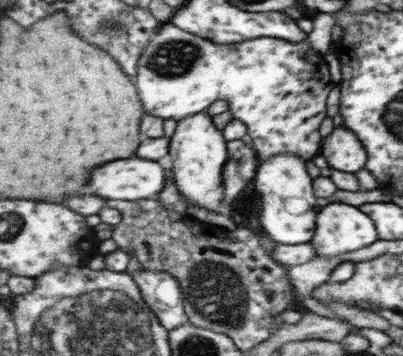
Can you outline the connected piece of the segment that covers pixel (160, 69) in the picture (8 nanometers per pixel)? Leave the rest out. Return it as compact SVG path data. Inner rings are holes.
M165 23L153 35L152 40L149 41L149 53L145 53L145 61L141 61L141 77L134 77L134 85L137 85L138 94L140 95L141 105L144 105L145 113L155 115L158 119L171 119L175 122L183 120L185 117L195 115L195 113L203 112L206 108L211 107L215 100L225 100L227 102L227 111L231 113L232 119L237 119L245 125L247 135L251 138L253 149L257 150L257 155L261 157L261 161L271 159L273 155L279 153L289 153L301 159L312 159L314 157L321 157L321 145L324 145L325 133L321 133L321 129L325 129L325 117L329 117L329 93L333 93L333 88L336 83L333 83L333 73L328 73L328 68L325 63L325 52L319 52L313 49L306 38L297 42L290 42L284 39L277 39L275 37L259 37L259 39L249 39L237 45L211 45L209 41L201 39L197 35L185 33L178 27L173 27L171 23Z

